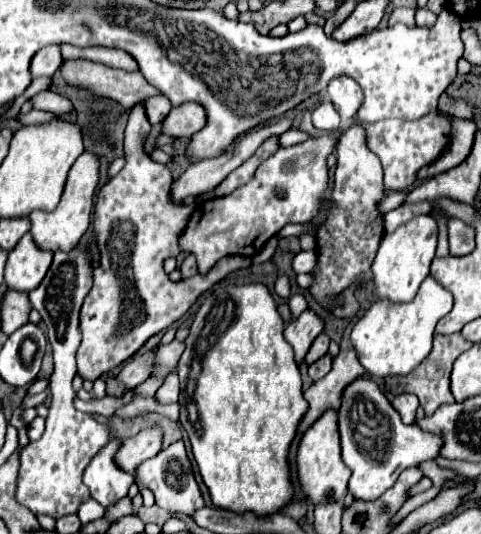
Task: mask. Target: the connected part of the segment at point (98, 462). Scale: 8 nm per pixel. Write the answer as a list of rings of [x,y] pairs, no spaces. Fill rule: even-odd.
[[[118,438],[108,442],[108,446],[104,446],[96,458],[92,458],[84,472],[84,484],[90,488],[90,496],[104,508],[122,500],[134,482],[130,474],[124,474],[118,466],[112,464],[112,454],[116,454],[118,446]]]

